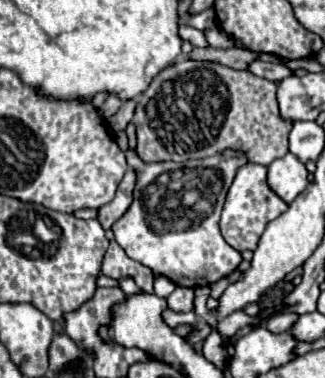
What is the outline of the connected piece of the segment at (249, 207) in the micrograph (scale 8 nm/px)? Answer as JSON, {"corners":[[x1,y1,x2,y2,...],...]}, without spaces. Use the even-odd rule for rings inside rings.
{"corners":[[248,162,248,164,244,164,238,170,238,174,236,174,228,194,226,194,226,202,224,202,222,210,222,220,220,220,222,236,238,252,254,250,258,240,260,240,260,236,262,236,262,230,266,228,266,224,272,222,274,218,278,218,286,210,288,210,288,204,282,202,282,198,278,198,270,190,270,186,266,182,266,166]]}

